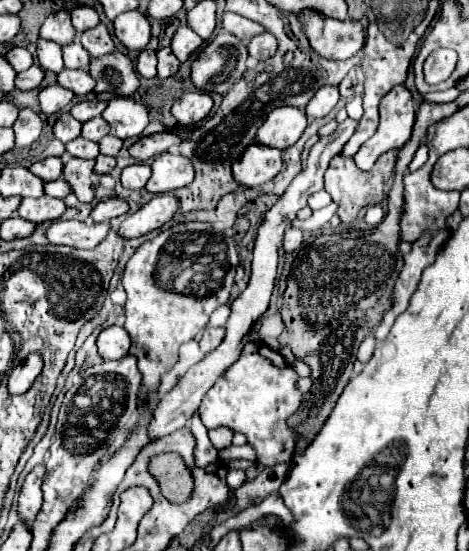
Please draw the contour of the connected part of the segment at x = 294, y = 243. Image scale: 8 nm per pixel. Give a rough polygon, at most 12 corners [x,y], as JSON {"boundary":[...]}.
{"boundary":[[288,226],[285,230],[285,252],[298,250],[303,231]]}

